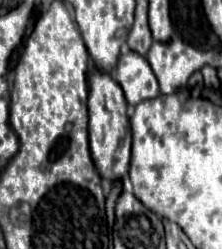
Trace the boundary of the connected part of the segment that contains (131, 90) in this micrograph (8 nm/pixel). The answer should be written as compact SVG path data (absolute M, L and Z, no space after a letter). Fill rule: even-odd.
M135 51L119 55L113 77L119 81L129 105L137 105L139 101L159 95L157 77L153 75L149 61Z

